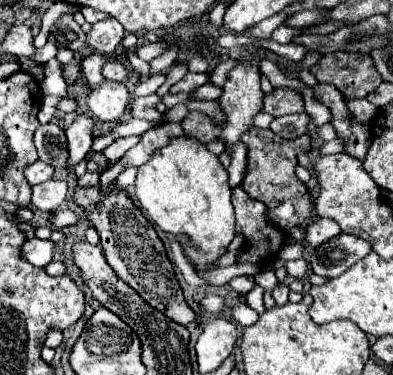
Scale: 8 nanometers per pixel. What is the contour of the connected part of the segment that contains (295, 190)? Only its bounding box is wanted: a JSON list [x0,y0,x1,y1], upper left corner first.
[242,128,314,230]

